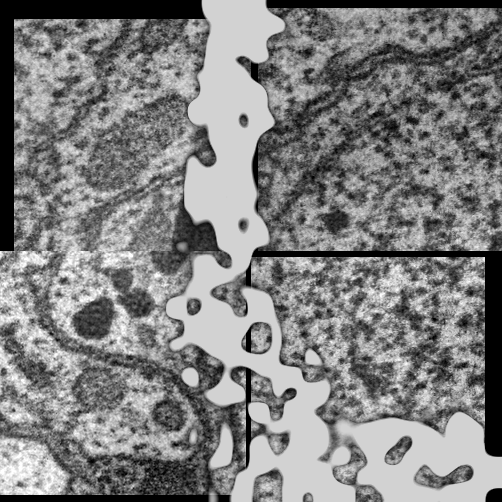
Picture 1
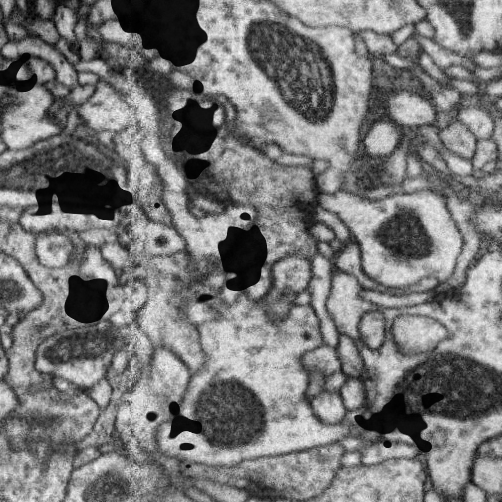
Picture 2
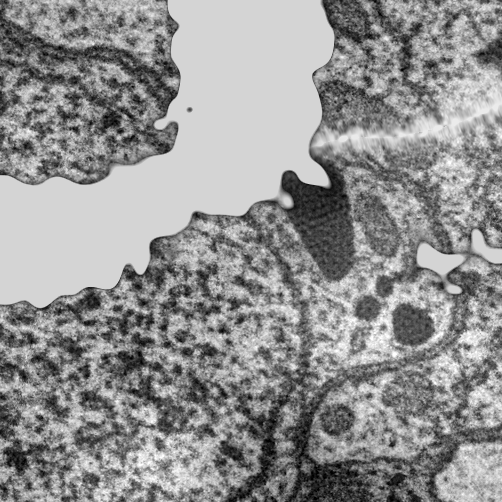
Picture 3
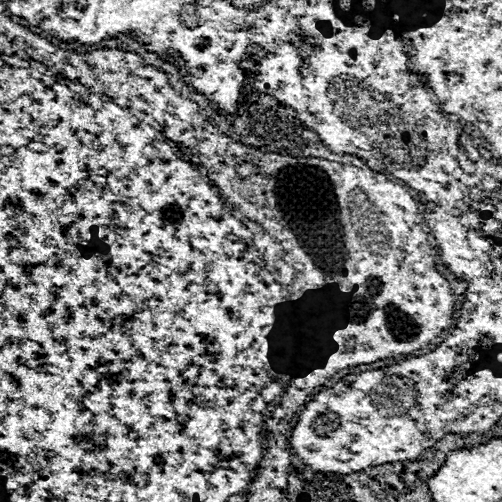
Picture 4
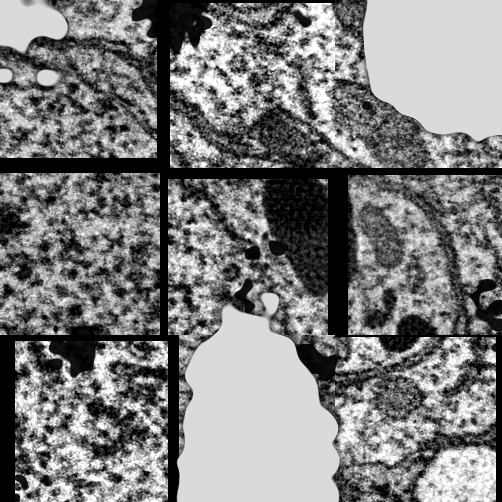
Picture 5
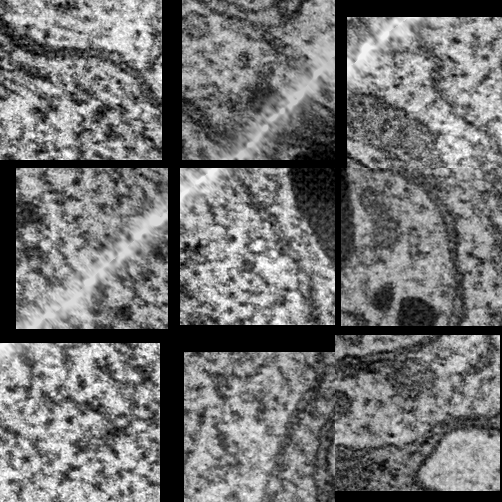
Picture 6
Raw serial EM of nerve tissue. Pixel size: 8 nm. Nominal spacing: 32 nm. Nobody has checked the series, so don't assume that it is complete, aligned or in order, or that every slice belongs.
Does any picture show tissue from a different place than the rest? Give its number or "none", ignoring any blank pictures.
2

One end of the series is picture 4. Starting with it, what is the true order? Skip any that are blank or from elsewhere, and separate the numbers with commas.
4, 1, 3, 5, 6

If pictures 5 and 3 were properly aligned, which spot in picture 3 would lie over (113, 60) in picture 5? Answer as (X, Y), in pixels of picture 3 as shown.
(115, 73)

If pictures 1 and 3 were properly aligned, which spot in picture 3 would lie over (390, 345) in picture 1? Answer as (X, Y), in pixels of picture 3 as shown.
(103, 336)

